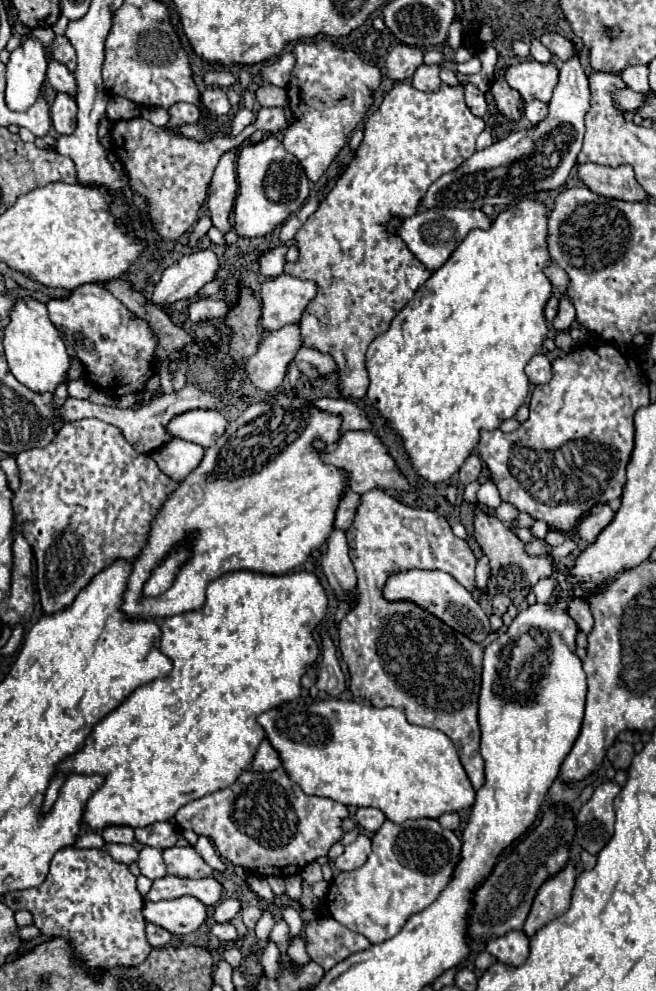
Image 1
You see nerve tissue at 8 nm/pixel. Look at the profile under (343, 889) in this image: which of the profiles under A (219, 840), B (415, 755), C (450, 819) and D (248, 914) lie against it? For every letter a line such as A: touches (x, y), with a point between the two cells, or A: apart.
A: apart
B: touches (411, 819)
C: touches (445, 827)
D: apart

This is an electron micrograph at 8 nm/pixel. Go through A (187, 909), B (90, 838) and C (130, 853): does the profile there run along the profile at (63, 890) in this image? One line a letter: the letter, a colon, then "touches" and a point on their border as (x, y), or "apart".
A: touches (141, 913)
B: touches (87, 849)
C: touches (113, 858)

